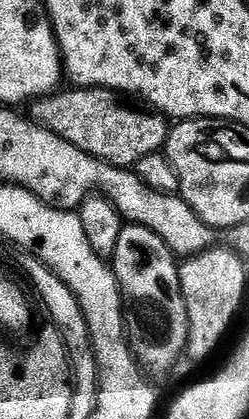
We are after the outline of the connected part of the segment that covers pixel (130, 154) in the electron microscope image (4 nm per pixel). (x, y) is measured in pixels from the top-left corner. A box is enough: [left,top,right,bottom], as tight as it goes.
[28,90,171,169]

